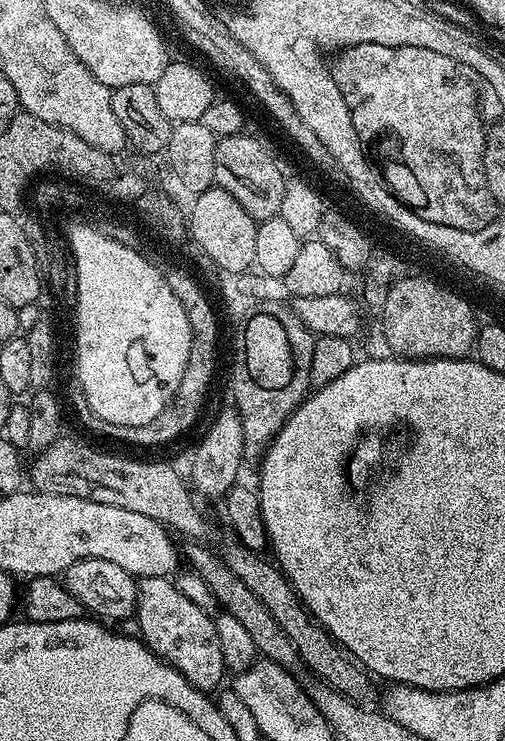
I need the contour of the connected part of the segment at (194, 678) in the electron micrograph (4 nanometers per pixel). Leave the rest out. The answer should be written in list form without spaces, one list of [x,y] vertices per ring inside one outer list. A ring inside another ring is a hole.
[[[141,576],[136,586],[136,610],[134,613],[134,621],[140,627],[138,631],[139,639],[147,644],[152,651],[160,659],[164,660],[170,666],[174,666],[174,670],[178,670],[185,678],[186,682],[190,682],[198,690],[211,693],[212,688],[219,689],[221,687],[220,679],[226,676],[224,659],[222,658],[222,650],[218,646],[218,638],[216,637],[216,622],[209,613],[198,610],[198,606],[194,606],[194,602],[189,602],[183,596],[182,590],[178,590],[175,583],[166,576]]]

